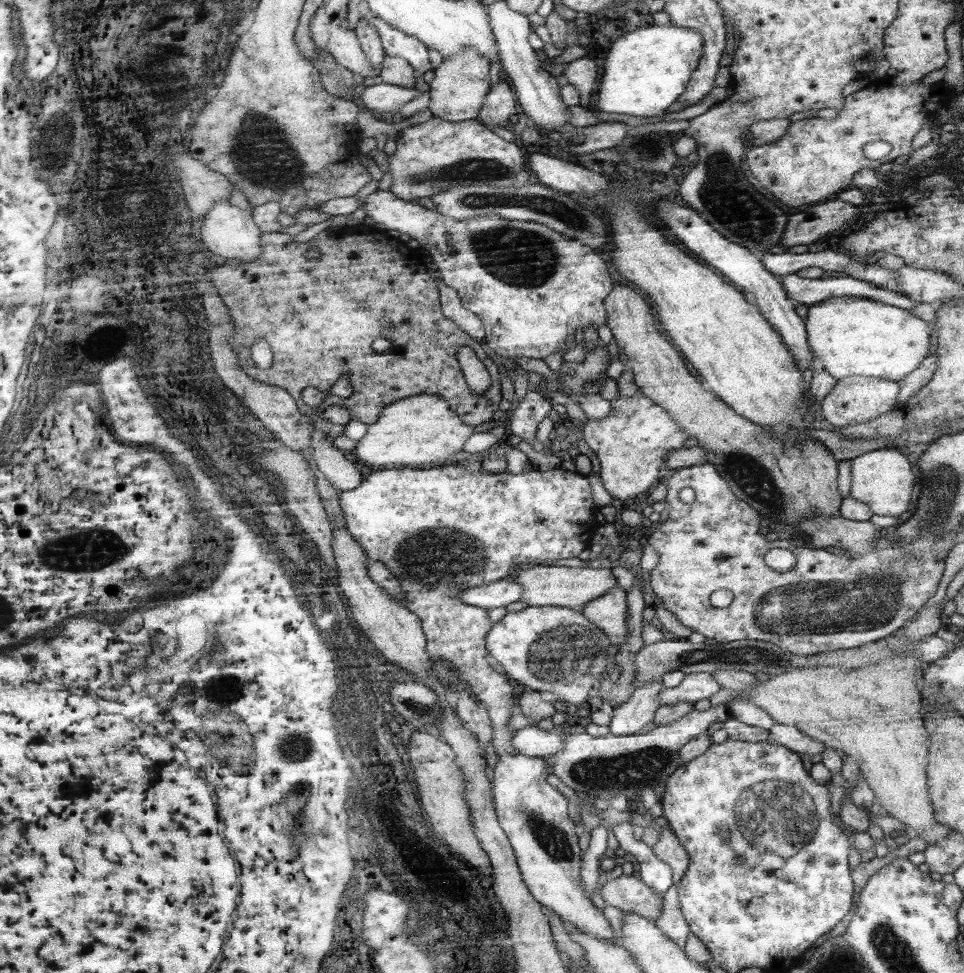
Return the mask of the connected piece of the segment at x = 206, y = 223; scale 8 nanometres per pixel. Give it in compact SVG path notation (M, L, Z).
M219 200L204 220L200 222L203 227L203 244L207 252L222 256L227 260L234 259L238 262L254 262L263 254L261 236L263 232L256 226L253 220L252 209L240 209L229 203L228 200Z

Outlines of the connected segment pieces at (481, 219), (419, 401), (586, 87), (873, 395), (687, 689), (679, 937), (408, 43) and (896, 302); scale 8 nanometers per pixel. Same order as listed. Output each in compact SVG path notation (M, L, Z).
M376 190L364 198L361 215L368 215L387 231L395 230L418 241L419 249L427 250L438 265L442 280L456 289L461 304L482 320L485 328L485 342L491 352L504 358L536 358L544 360L549 354L566 351L568 334L575 334L578 326L586 329L593 325L597 329L607 322L604 301L615 288L603 254L581 242L572 240L540 222L506 220L499 214L488 213L453 220L436 209L428 209L420 203L408 202L391 190Z
M414 395L388 405L374 424L368 424L364 437L351 453L359 464L368 464L376 469L394 466L420 467L432 462L436 467L444 465L450 454L462 452L467 440L474 434L474 427L464 423L451 409L451 403L438 395Z
M587 56L576 59L565 66L563 76L568 83L578 88L581 94L580 106L586 109L590 94L598 82L596 62Z
M846 377L822 399L820 412L828 422L842 428L874 420L890 412L898 400L899 382L878 380L872 377Z
M709 672L686 674L676 688L664 688L658 693L661 706L672 706L678 702L696 703L708 700L720 691L720 684L716 677Z
M673 884L663 893L662 916L654 922L665 935L675 940L680 946L683 947L686 944L691 930L679 903L679 886L677 884Z
M365 4L361 5L360 12L362 13L361 19L377 28L386 53L407 60L418 74L432 69L428 60L430 49L423 42L402 30L396 30L394 26L391 26L391 23L384 22L378 15L372 14Z
M797 274L780 276L782 288L790 300L806 305L814 305L837 297L862 297L874 302L888 303L902 310L912 310L916 300L906 294L876 288L868 282L850 277L830 277L827 279L802 278Z

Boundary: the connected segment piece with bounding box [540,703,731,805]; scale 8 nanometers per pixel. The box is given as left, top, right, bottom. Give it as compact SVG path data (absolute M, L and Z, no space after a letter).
M727 704L711 706L710 709L694 709L686 717L670 724L658 725L648 733L636 733L628 736L616 736L609 733L601 737L590 734L572 734L566 738L566 744L560 752L540 756L552 768L568 788L588 799L613 799L618 794L634 805L640 804L643 786L653 789L659 782L668 781L681 766L681 748L690 740L707 730L716 721L731 717Z

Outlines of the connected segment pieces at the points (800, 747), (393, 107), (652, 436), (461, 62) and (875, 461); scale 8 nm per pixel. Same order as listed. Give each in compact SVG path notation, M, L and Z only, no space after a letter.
M776 723L769 730L768 743L778 744L788 747L796 753L802 754L823 754L825 745L818 740L814 740L805 734L802 734L794 726L784 726Z
M377 81L375 85L361 89L358 96L364 103L366 110L396 112L402 108L406 102L414 100L414 98L421 93L422 92L416 89L415 86L406 88Z
M640 390L630 397L619 396L611 400L610 404L611 411L608 416L600 420L589 419L581 433L600 462L599 474L603 480L603 486L612 497L624 501L640 492L646 492L660 478L660 468L665 466L665 457L673 450L682 449L689 438L684 434L684 430L680 430L679 423L667 410L664 410L664 407L648 398Z
M476 49L461 50L458 54L444 57L434 69L435 76L430 83L429 109L434 117L448 119L450 122L471 121L482 112L487 94L491 92L490 64Z
M876 448L854 457L851 465L851 491L850 497L865 502L875 514L880 516L900 516L908 512L912 502L912 486L914 486L914 470L906 452L898 452L898 448Z

